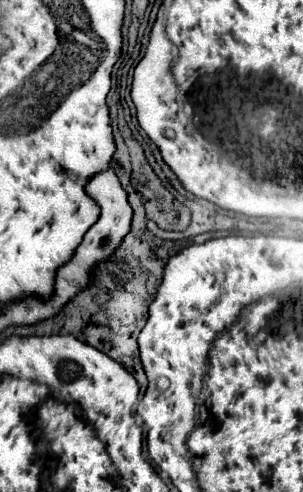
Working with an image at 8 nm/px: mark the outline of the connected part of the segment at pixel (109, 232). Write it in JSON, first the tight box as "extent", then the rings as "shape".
{"extent":[66,168,132,264],"shape":[[[108,168],[104,172],[98,172],[98,176],[88,178],[88,184],[84,186],[84,190],[88,192],[88,196],[92,196],[96,200],[96,204],[100,206],[100,218],[96,220],[96,224],[84,234],[84,240],[80,242],[80,246],[76,248],[76,252],[72,254],[72,260],[68,260],[66,264],[96,264],[100,260],[106,260],[114,248],[120,244],[122,236],[128,234],[130,230],[130,220],[132,220],[132,208],[128,204],[128,196],[124,192],[124,188],[120,186],[116,174]]]}

